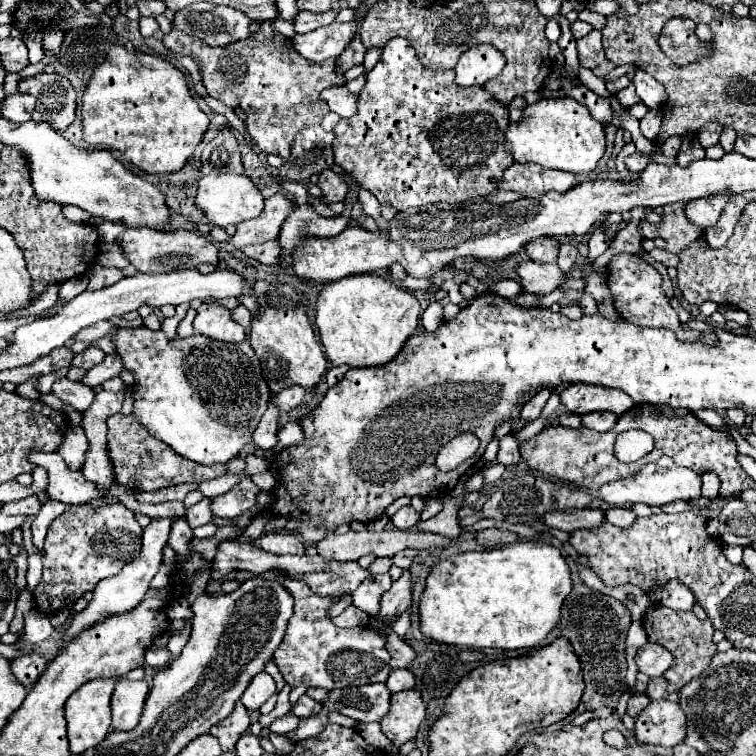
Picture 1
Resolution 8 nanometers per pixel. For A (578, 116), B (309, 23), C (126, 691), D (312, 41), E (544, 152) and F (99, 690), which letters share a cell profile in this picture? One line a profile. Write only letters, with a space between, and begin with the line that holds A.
A E
B
C
D
F

